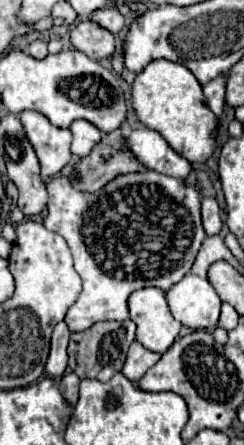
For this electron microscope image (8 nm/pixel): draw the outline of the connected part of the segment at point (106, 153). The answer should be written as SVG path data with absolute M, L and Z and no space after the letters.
M119 127L111 133L103 133L103 139L91 149L91 153L77 159L69 181L77 191L95 193L119 175L141 171L147 171L147 167L127 149Z

